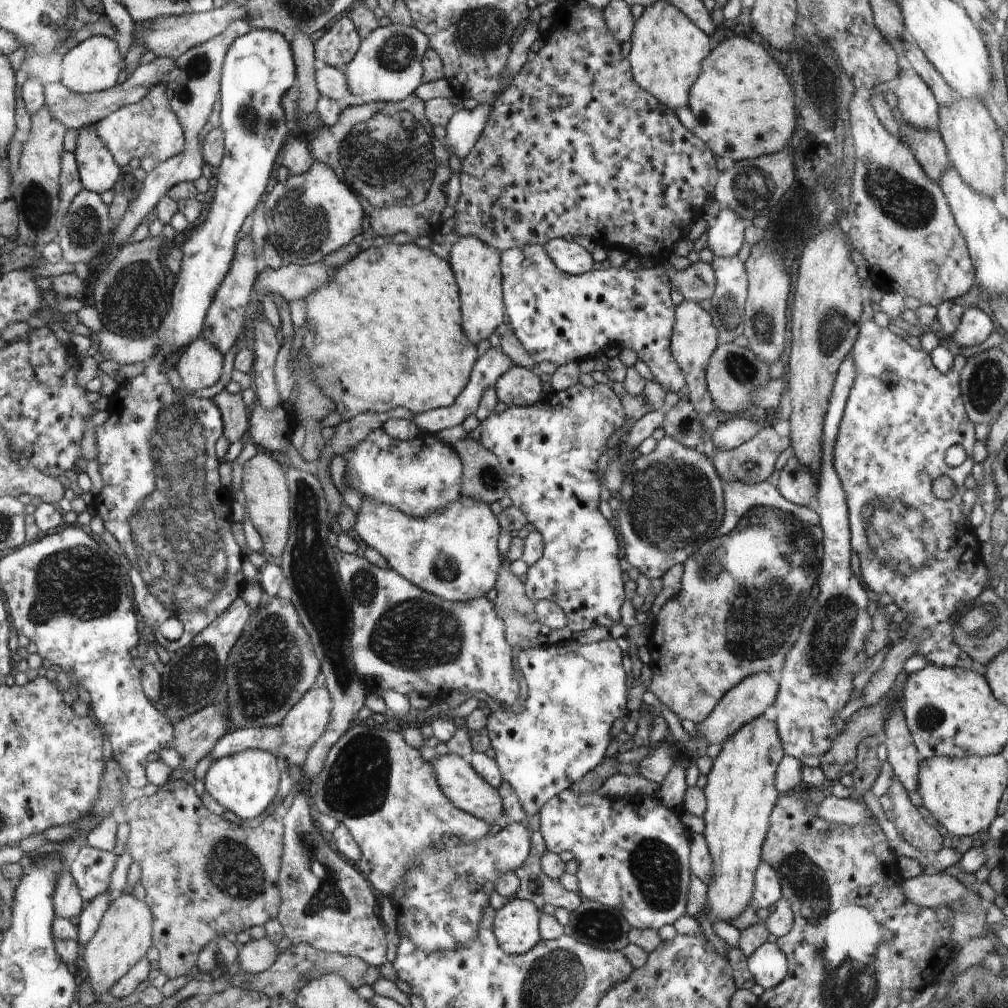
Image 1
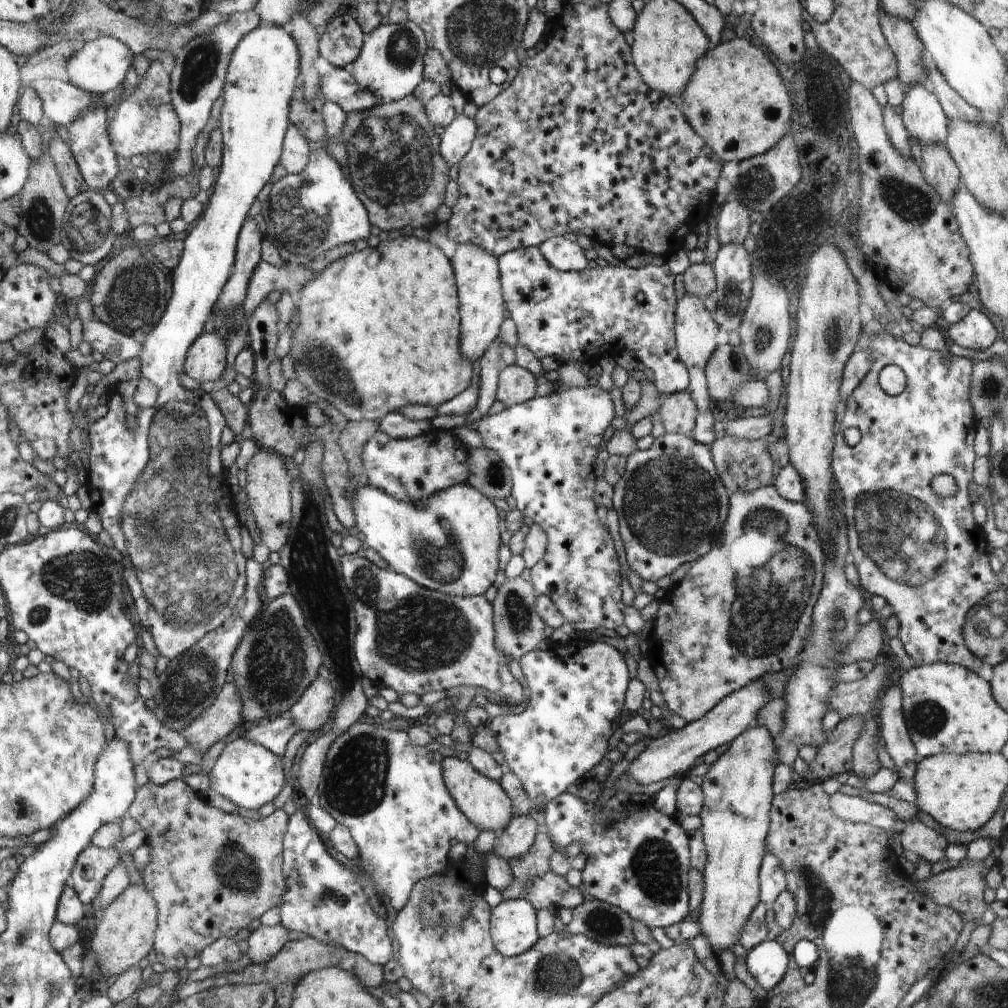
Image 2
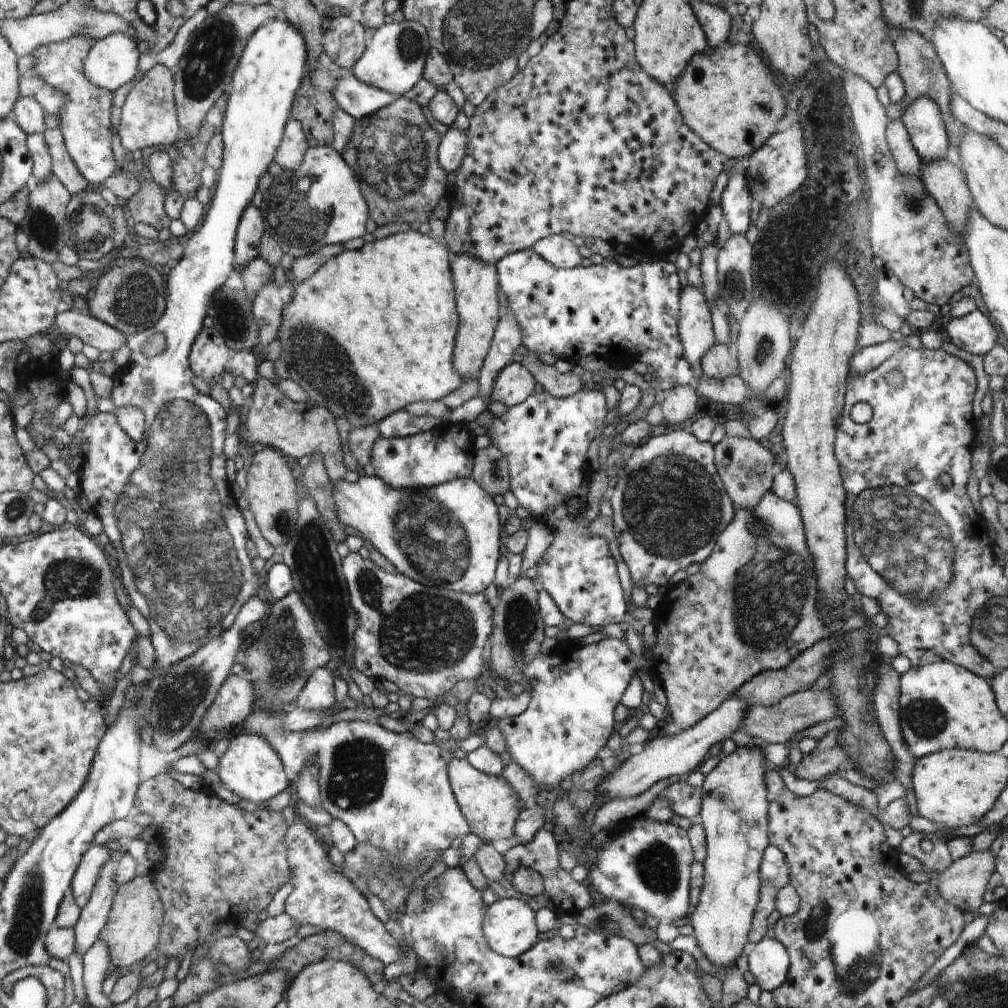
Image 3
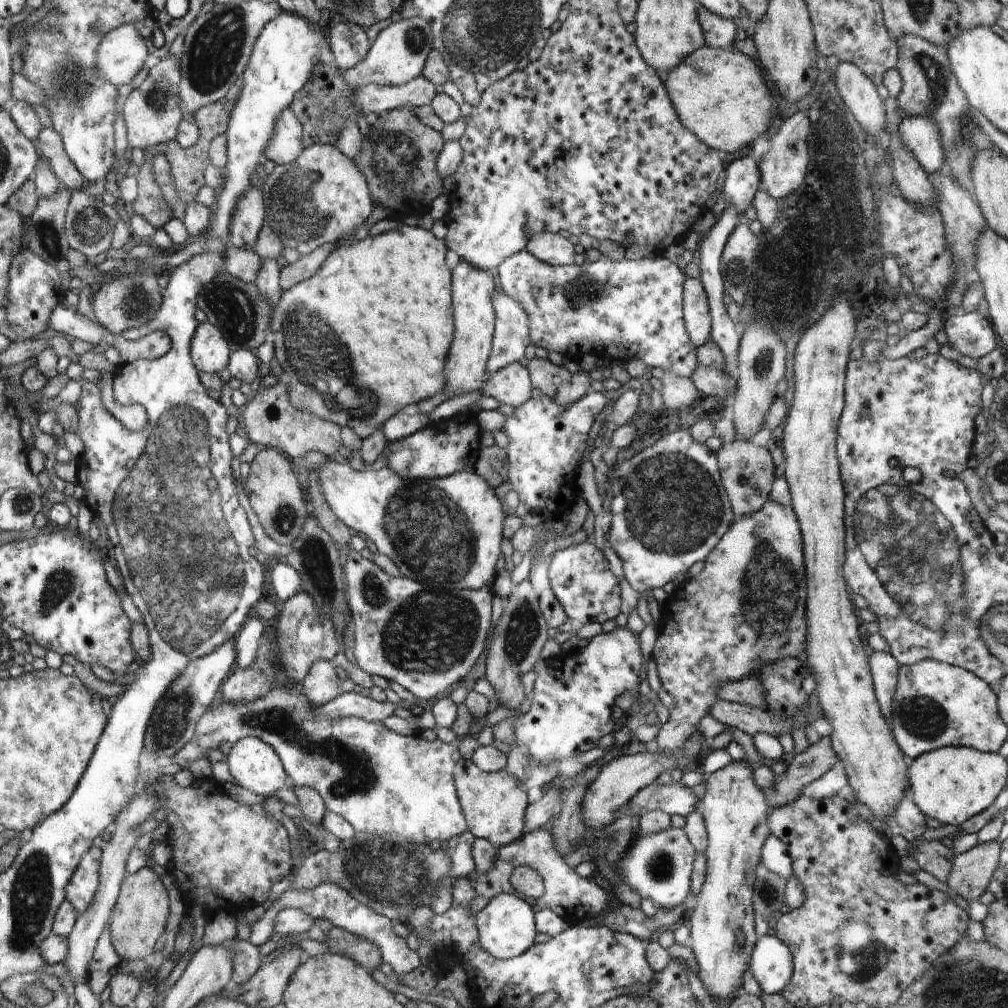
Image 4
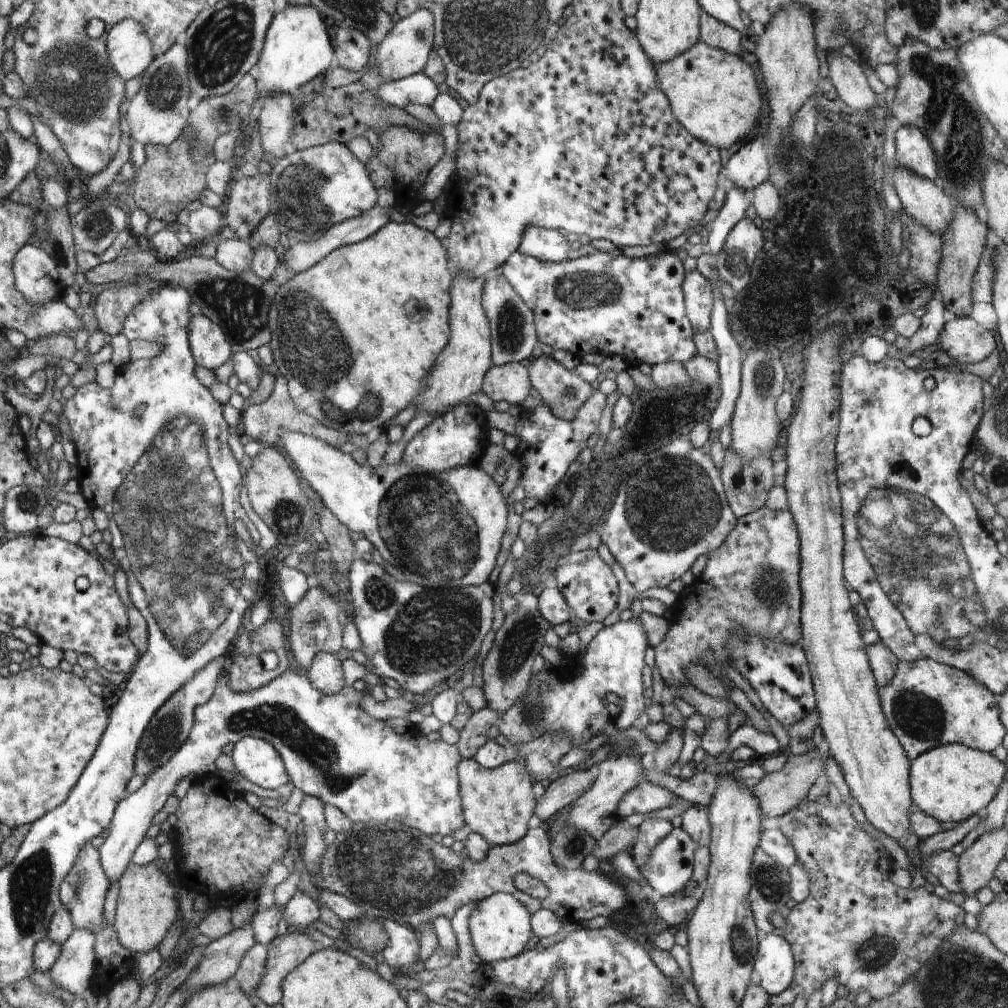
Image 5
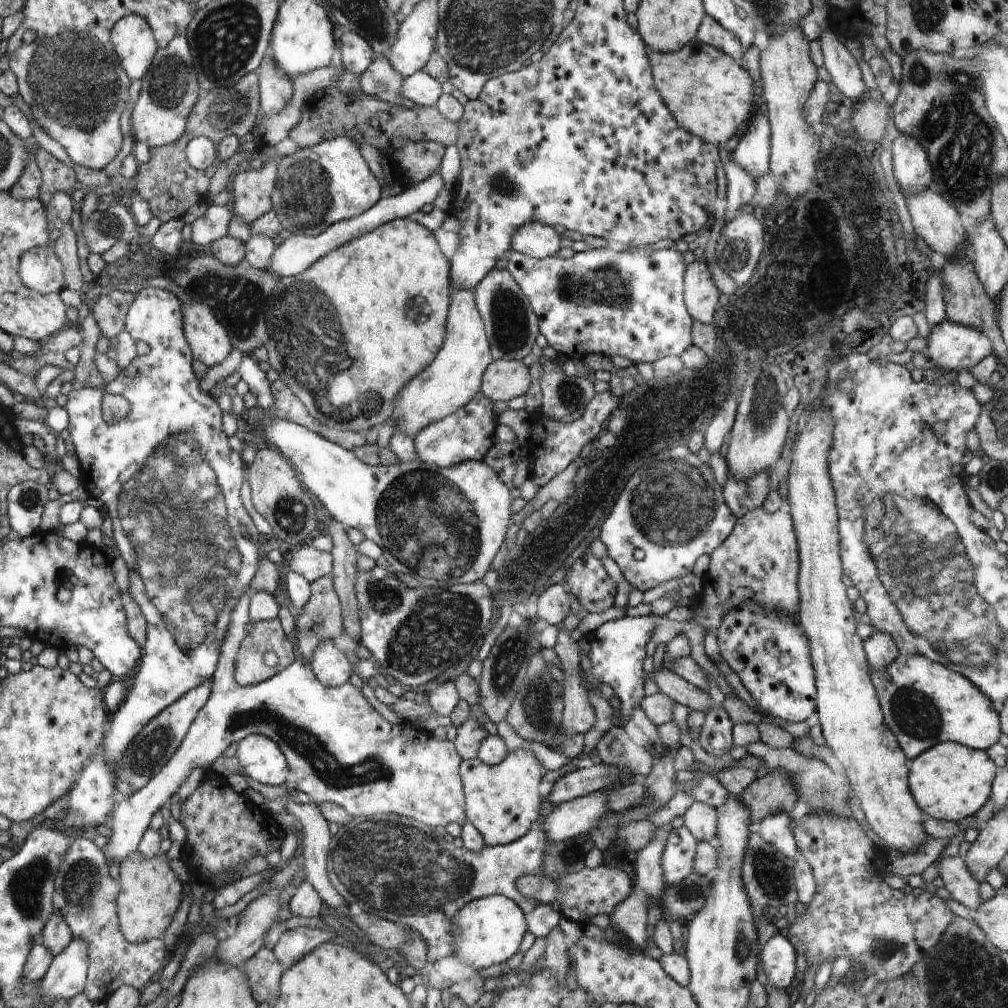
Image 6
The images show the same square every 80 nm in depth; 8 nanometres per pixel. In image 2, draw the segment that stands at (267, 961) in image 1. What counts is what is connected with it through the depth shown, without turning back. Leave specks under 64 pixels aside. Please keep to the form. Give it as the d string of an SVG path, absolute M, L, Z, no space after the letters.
M280 922L273 926L260 925L251 932L243 946L243 951L250 954L252 963L275 955L286 943L288 943L289 930Z

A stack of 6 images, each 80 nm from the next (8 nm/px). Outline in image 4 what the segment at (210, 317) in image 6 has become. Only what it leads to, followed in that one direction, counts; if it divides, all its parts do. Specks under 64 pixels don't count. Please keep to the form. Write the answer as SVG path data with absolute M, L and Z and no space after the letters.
M208 321L199 322L192 342L192 359L198 372L214 374L222 372L230 354L228 338Z

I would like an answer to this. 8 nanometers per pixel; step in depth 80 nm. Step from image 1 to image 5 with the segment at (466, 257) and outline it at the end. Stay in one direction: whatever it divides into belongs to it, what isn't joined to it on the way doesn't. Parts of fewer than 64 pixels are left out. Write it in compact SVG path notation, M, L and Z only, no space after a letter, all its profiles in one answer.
M467 274L454 276L454 340L449 340L450 348L442 351L442 364L438 364L438 372L426 380L422 396L417 396L417 401L411 403L407 411L409 416L421 413L442 415L444 410L480 392L484 386L484 378L494 365L491 326L482 304L485 280Z

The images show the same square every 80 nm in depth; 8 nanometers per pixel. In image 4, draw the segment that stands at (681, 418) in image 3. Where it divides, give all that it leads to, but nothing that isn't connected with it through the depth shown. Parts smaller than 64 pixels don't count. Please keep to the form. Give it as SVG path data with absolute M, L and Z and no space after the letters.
M654 367L649 377L656 377L662 383L661 395L666 407L672 410L690 407L697 398L697 388L690 377L681 377L672 371Z

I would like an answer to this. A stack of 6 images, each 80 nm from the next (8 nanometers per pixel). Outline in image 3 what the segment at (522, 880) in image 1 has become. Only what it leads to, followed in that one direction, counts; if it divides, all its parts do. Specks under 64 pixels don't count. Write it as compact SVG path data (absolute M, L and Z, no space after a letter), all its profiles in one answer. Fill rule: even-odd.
M549 826L542 828L529 843L516 844L516 846L512 846L504 853L503 859L505 867L503 877L497 881L488 881L487 887L484 890L490 888L499 899L512 897L524 899L530 905L533 905L534 910L550 909L552 912L555 912L557 916L575 916L580 911L584 911L585 908L596 904L598 896L593 889L586 885L585 882L581 883L574 880L569 872L561 869L559 861L559 851L561 847L562 846L554 839L552 828ZM522 867L535 870L540 876L542 876L544 883L542 894L535 897L529 897L528 895L519 893L517 889L514 888L514 872L517 872Z

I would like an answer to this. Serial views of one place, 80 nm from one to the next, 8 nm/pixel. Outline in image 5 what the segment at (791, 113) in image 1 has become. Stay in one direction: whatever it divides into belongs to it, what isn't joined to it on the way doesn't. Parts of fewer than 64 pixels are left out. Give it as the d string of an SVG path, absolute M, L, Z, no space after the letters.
M699 40L670 62L658 63L657 75L660 87L669 97L673 115L699 141L721 150L750 136L750 130L758 126L756 119L762 106L760 90L754 71L738 55Z

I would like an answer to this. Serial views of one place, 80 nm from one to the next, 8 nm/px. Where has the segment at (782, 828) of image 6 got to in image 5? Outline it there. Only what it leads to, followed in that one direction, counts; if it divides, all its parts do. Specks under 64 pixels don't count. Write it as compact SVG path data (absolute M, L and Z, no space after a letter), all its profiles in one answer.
M780 827L764 829L760 835L759 847L784 868L789 869L798 862L793 844L783 835Z

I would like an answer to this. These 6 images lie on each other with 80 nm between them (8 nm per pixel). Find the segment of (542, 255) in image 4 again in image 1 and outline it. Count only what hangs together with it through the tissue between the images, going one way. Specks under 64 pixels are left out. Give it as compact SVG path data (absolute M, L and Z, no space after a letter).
M560 237L549 240L543 247L562 272L579 275L588 272L594 266L592 255L576 241Z

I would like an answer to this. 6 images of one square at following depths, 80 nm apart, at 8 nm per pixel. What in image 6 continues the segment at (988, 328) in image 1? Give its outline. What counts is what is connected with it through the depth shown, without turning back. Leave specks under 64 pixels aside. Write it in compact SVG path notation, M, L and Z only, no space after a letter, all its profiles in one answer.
M948 318L930 329L924 352L944 373L970 370L991 353L991 340L980 329L956 324Z

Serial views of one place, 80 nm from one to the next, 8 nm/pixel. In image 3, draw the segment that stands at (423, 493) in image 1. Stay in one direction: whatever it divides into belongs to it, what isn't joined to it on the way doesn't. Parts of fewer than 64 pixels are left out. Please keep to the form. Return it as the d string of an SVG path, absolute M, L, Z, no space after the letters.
M454 423L438 424L430 430L406 438L380 436L372 450L370 463L374 466L375 474L394 488L434 488L458 477L471 476L474 446L464 444L466 436L468 432L458 430Z

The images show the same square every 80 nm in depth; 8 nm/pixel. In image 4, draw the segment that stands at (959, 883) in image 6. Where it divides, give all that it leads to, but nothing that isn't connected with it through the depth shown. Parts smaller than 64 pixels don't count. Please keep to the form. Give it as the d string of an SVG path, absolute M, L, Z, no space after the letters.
M930 841L922 842L912 858L918 861L921 870L930 872L934 878L942 882L947 882L954 863L954 856L950 848L941 841Z

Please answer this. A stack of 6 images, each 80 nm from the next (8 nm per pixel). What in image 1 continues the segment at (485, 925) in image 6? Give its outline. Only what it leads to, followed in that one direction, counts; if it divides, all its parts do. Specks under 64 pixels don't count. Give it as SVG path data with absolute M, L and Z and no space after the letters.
M512 898L496 911L494 932L504 952L521 955L537 946L540 914L533 901Z

